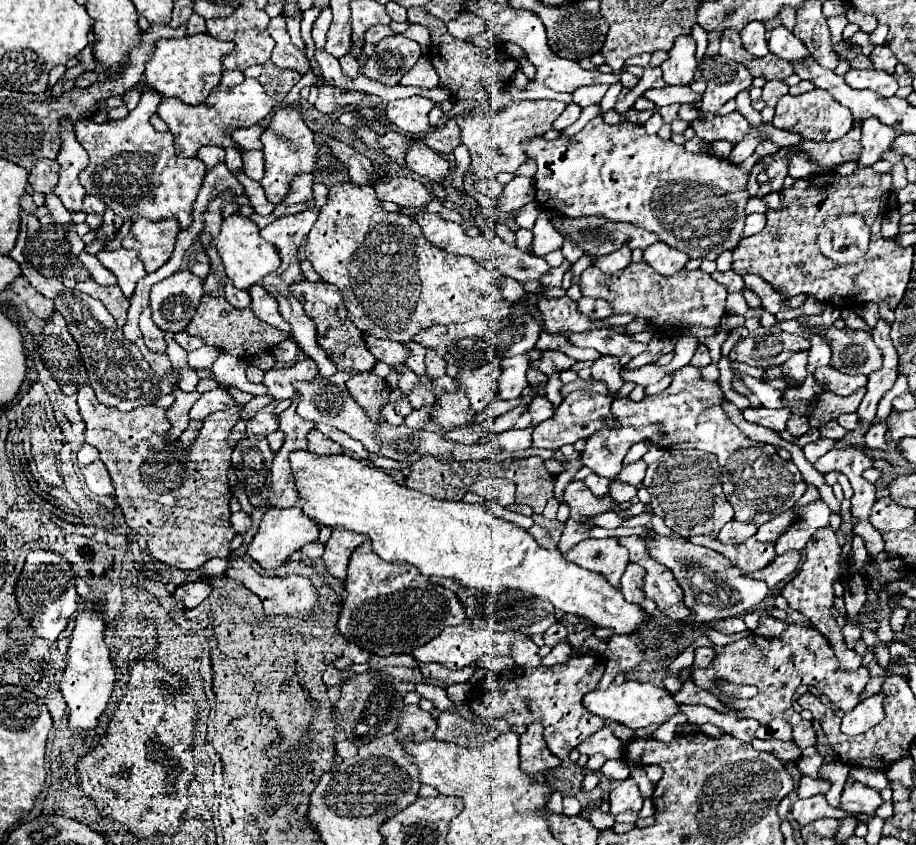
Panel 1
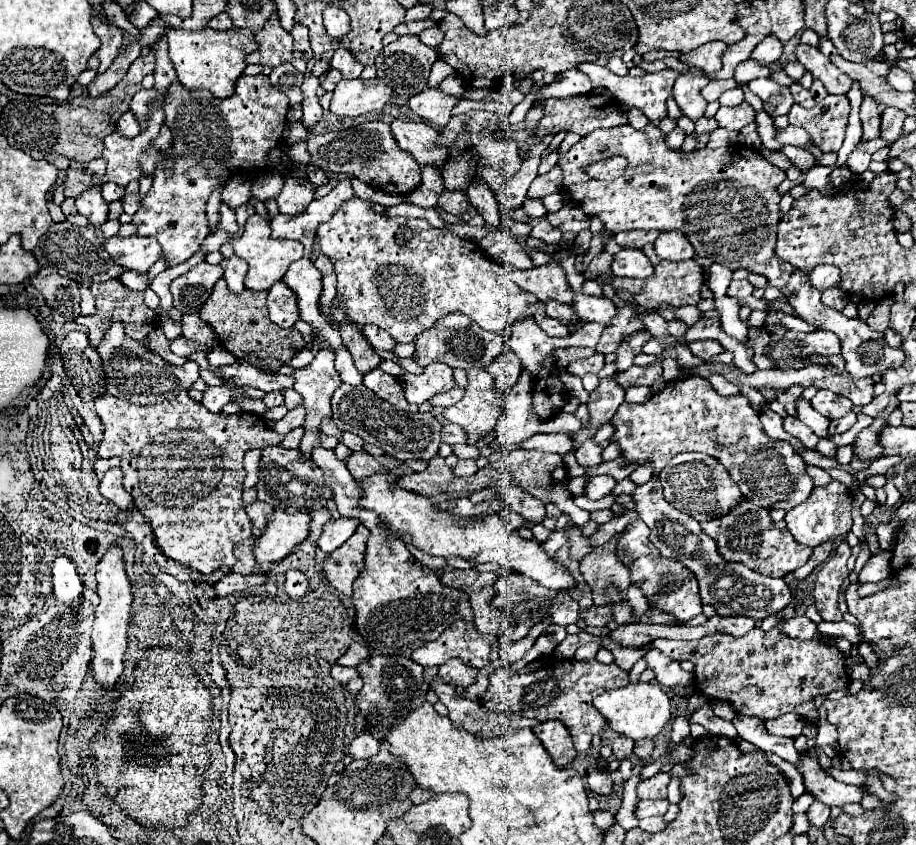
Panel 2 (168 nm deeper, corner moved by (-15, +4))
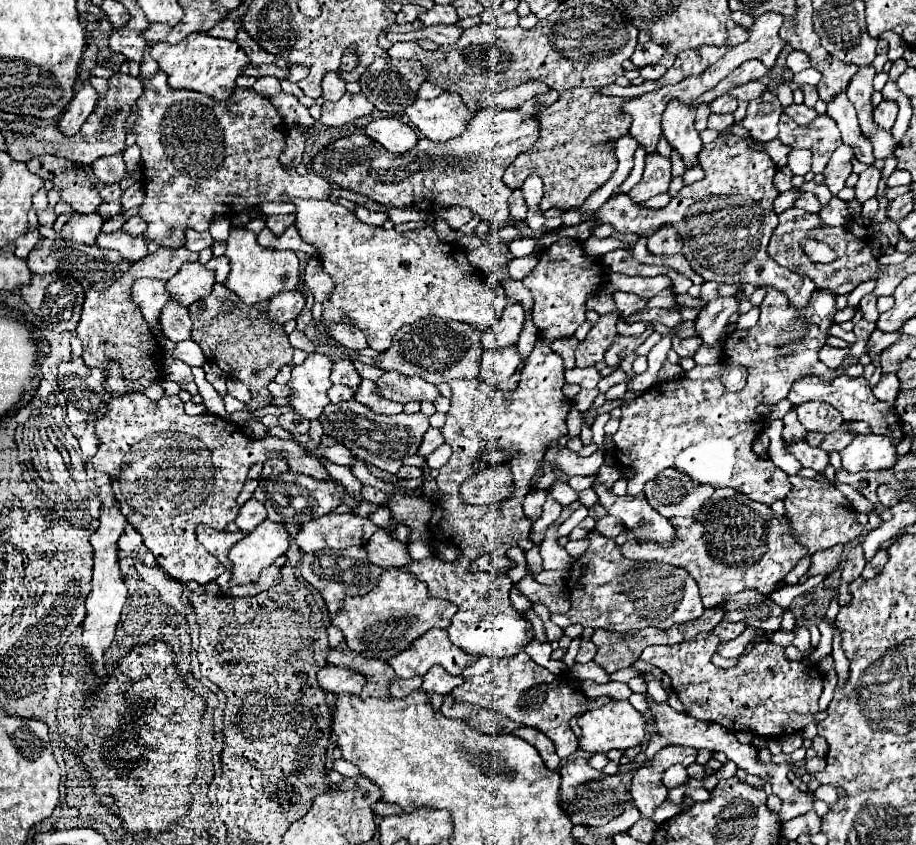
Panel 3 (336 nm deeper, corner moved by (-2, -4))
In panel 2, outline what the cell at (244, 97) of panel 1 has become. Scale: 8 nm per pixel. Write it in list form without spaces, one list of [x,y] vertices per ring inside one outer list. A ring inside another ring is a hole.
[[[264,74],[240,76],[236,92],[226,100],[214,98],[208,90],[188,90],[178,82],[170,86],[164,100],[164,122],[172,128],[172,150],[168,152],[172,154],[174,164],[156,168],[152,188],[140,202],[140,208],[132,218],[132,224],[136,226],[136,236],[152,236],[158,240],[166,266],[176,266],[188,260],[210,234],[206,220],[206,202],[216,186],[226,184],[228,176],[232,176],[236,170],[246,170],[248,166],[254,166],[254,170],[266,170],[268,152],[280,144],[280,134],[286,126],[288,106],[288,98],[278,92]]]

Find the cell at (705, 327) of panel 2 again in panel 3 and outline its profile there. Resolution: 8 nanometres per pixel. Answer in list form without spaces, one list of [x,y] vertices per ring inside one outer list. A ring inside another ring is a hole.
[[[735,296],[711,300],[695,320],[697,336],[703,340],[703,344],[719,348],[723,340],[723,330],[729,324],[729,316],[735,314],[737,310],[739,310],[739,300]]]

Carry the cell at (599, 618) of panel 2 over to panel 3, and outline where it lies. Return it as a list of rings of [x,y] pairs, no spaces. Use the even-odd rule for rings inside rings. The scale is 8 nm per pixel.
[[[597,530],[589,532],[587,536],[589,548],[579,556],[571,570],[569,570],[569,600],[571,608],[567,616],[573,620],[573,624],[591,626],[591,628],[605,628],[611,632],[625,632],[625,630],[639,630],[647,626],[655,628],[671,628],[673,624],[689,622],[693,618],[699,618],[703,614],[703,602],[699,596],[697,582],[683,570],[665,562],[635,562],[627,560],[621,550],[617,548],[615,540],[605,538]]]

